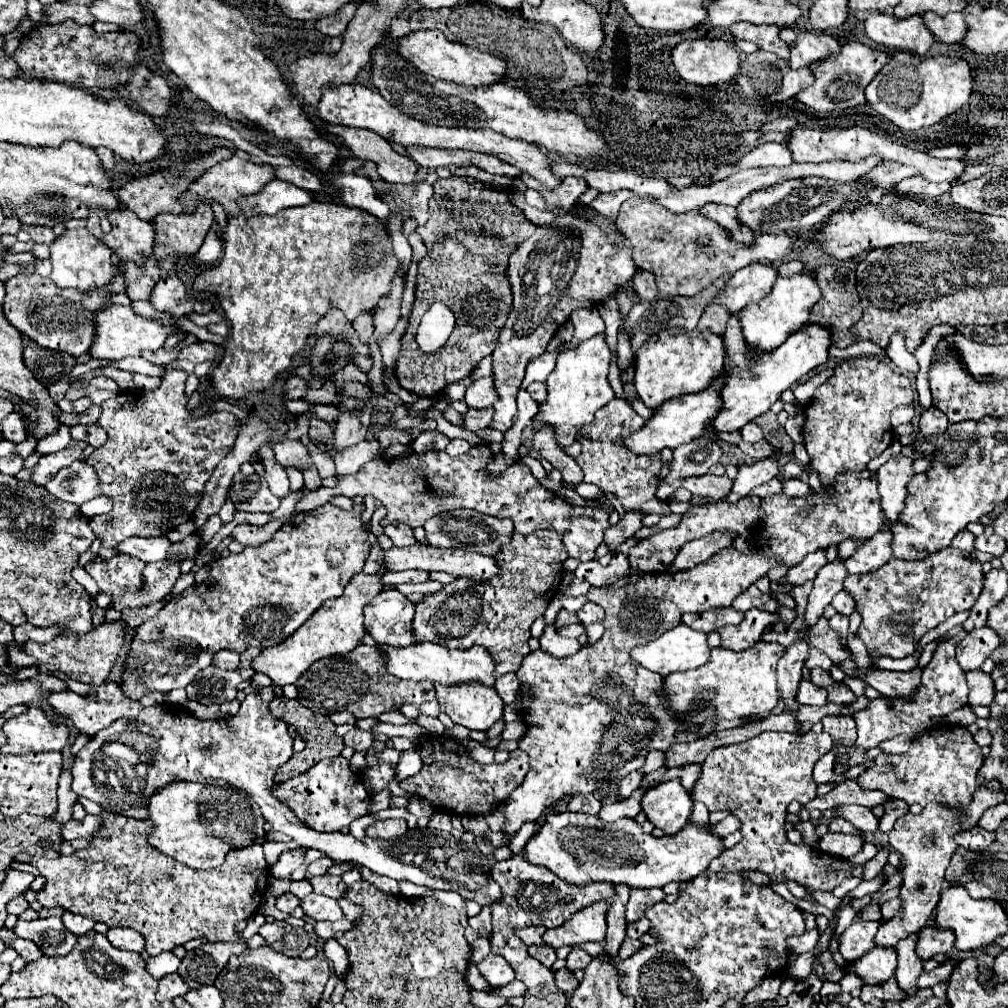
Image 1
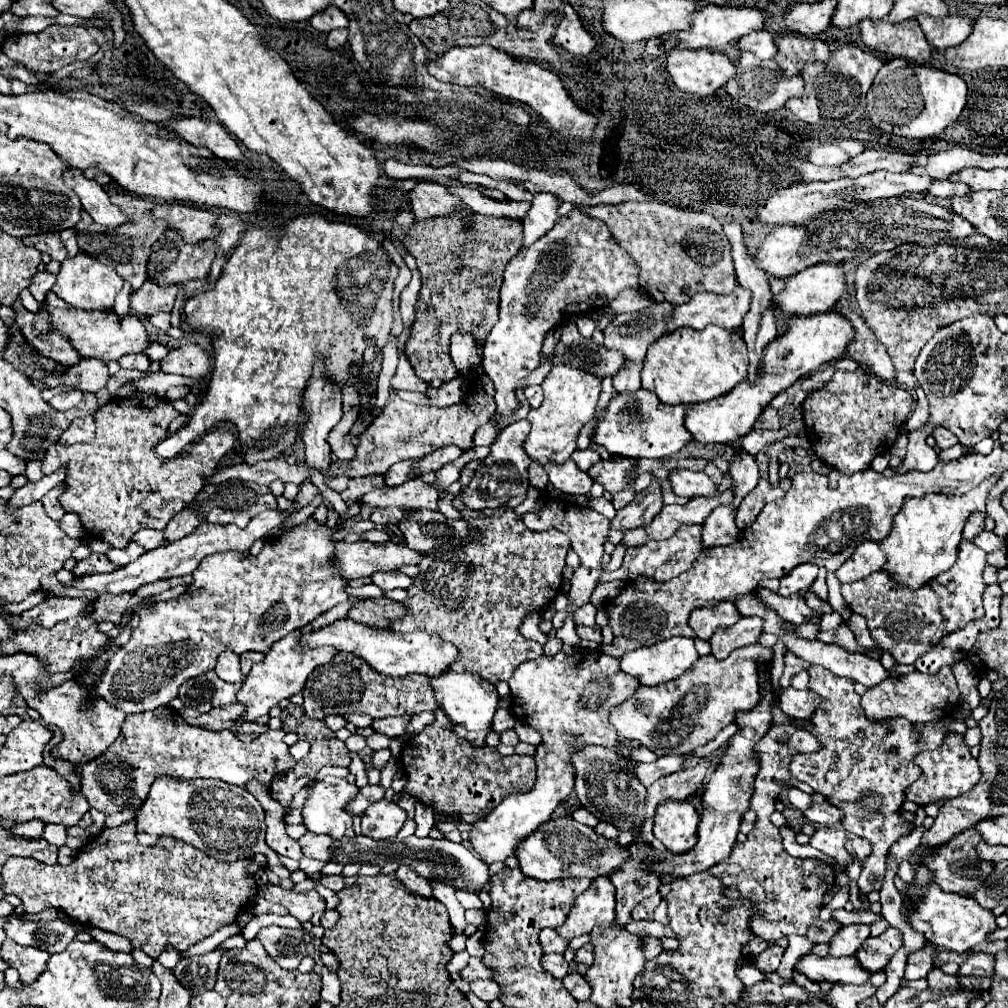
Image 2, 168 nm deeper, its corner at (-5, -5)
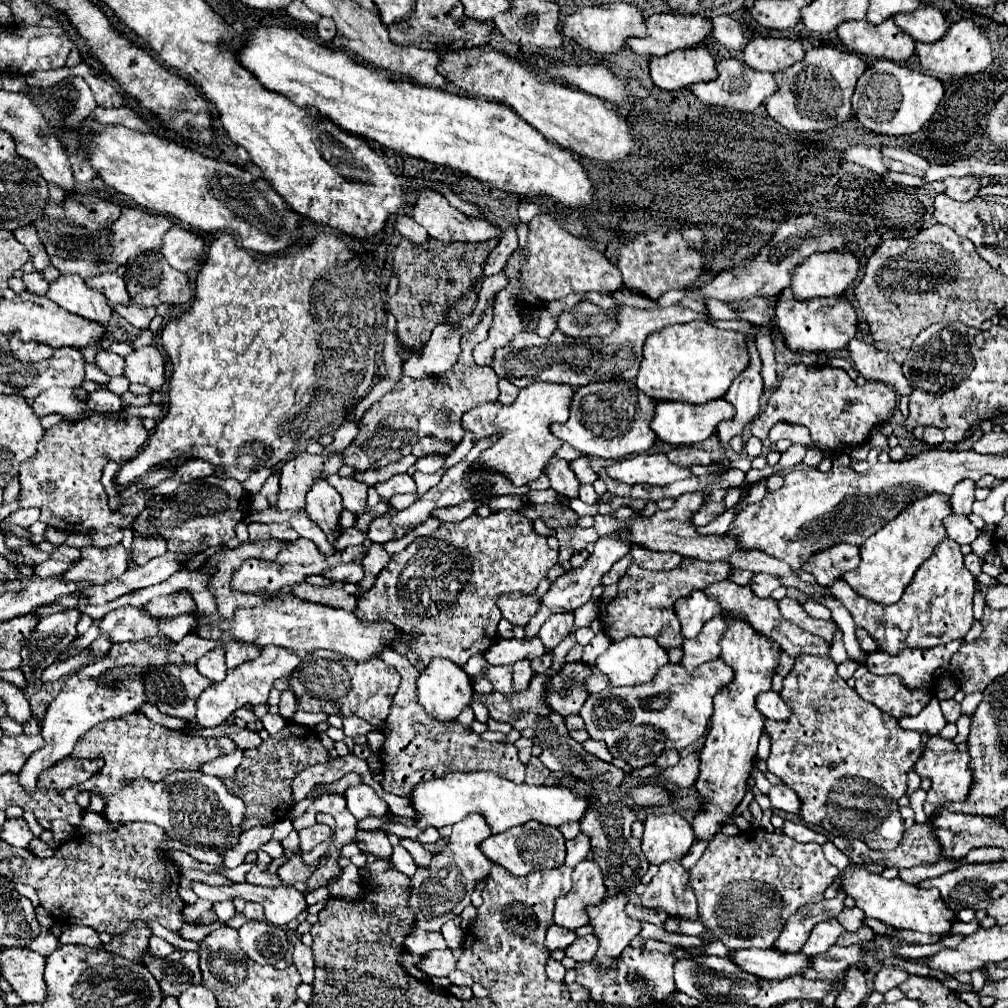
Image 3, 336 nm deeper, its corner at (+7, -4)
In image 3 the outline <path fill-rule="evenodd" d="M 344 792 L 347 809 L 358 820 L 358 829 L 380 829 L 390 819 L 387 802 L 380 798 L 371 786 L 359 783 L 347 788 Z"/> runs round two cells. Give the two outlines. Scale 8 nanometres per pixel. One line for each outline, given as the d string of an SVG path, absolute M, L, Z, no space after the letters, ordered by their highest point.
M365 783L347 788L343 794L347 809L358 821L371 818L384 818L390 815L387 802L377 795L371 786Z
M391 815L384 816L384 818L371 818L362 821L358 821L357 827L361 830L374 830L380 829L384 823L390 819Z

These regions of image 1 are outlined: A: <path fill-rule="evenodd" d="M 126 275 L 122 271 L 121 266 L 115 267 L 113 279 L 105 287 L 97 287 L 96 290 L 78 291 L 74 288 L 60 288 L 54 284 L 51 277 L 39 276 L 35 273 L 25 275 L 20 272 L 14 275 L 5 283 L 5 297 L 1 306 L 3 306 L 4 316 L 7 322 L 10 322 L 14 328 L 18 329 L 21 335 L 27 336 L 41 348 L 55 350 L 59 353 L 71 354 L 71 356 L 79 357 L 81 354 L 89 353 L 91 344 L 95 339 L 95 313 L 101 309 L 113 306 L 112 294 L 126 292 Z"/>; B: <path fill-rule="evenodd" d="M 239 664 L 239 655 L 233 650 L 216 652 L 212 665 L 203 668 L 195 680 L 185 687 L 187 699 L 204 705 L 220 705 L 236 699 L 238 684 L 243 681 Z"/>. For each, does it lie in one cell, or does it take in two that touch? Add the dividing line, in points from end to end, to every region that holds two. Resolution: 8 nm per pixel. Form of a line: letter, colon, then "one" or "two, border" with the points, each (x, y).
A: one
B: two, border (212, 665), (226, 670), (238, 669)

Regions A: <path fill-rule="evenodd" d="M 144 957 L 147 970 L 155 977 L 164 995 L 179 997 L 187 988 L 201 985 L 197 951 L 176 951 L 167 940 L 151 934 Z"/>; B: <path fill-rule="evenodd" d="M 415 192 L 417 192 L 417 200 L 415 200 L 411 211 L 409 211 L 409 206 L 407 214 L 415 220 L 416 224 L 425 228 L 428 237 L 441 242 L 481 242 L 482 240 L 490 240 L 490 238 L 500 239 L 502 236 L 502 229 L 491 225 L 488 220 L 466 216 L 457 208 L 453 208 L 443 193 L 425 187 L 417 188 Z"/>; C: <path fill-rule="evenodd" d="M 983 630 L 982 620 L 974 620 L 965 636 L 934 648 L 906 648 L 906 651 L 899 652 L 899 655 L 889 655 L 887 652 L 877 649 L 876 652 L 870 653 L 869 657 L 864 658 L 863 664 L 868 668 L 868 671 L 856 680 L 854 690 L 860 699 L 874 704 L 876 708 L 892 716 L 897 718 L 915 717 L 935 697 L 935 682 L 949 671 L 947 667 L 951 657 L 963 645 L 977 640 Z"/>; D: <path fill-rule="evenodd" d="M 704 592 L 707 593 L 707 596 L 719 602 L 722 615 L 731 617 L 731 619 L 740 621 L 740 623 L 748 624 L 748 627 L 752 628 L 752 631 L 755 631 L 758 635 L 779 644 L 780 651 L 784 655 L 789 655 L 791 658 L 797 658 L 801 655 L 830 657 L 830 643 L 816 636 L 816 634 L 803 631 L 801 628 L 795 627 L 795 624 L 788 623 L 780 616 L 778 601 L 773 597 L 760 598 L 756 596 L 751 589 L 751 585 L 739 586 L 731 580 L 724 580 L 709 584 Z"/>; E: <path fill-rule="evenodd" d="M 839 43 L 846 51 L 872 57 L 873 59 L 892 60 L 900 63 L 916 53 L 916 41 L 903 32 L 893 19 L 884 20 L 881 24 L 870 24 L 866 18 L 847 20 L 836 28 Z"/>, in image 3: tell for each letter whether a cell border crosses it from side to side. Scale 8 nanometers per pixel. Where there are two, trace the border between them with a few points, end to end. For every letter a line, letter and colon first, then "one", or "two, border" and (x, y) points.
A: two, border (147, 950), (152, 957), (156, 958), (161, 958), (175, 951)
B: one
C: two, border (868, 671), (878, 674), (896, 673), (909, 687), (918, 687), (921, 684), (933, 686)
D: one
E: one

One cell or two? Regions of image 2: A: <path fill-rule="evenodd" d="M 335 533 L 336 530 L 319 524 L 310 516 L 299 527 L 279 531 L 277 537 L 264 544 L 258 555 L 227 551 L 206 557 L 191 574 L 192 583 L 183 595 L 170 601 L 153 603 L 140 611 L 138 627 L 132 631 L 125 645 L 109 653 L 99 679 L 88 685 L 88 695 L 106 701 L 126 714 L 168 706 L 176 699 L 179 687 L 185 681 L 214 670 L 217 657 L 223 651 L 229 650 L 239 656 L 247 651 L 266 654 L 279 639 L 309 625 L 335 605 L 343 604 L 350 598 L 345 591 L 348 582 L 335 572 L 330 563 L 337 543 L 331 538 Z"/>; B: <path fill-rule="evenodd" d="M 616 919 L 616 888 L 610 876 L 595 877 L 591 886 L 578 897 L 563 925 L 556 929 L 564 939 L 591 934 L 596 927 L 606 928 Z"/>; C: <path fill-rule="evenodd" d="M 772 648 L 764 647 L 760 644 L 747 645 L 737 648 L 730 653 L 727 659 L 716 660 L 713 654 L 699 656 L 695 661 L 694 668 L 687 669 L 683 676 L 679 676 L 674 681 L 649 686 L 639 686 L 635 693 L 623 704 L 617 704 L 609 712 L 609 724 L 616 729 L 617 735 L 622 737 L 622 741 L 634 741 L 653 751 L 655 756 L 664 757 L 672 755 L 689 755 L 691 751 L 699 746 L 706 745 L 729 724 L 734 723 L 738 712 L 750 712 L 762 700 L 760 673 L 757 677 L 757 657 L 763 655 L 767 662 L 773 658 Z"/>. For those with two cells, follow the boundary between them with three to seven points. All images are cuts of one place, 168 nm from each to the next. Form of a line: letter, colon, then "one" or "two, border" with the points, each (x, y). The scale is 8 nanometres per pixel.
A: one
B: one
C: one

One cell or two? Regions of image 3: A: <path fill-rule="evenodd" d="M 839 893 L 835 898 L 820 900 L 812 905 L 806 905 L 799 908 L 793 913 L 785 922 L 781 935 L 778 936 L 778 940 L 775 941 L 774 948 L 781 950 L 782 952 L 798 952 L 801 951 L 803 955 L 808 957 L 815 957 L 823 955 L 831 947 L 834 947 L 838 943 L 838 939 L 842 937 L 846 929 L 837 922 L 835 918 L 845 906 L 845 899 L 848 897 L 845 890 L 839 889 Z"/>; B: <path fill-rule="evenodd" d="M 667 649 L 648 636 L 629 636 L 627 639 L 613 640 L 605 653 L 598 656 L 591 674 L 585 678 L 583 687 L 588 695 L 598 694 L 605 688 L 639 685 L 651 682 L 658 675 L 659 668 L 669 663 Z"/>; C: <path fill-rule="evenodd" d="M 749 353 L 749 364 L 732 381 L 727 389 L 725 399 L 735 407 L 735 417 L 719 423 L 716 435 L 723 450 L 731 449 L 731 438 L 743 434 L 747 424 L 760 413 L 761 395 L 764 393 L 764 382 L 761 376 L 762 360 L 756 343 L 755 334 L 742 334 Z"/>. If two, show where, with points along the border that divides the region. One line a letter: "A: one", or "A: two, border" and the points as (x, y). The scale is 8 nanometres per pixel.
A: two, border (834, 919), (827, 919), (817, 923), (810, 930), (807, 939), (799, 948), (800, 950)
B: two, border (594, 667), (608, 678), (611, 686)
C: one

